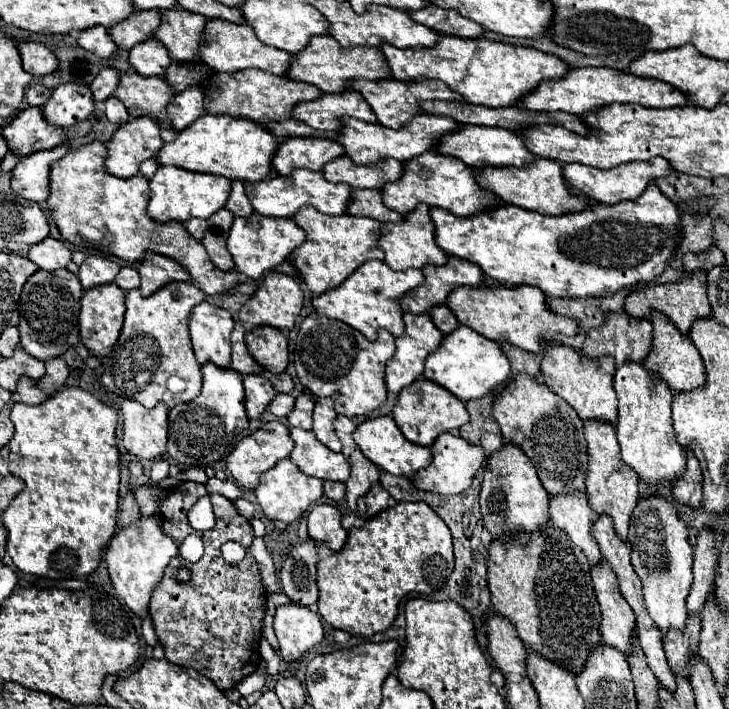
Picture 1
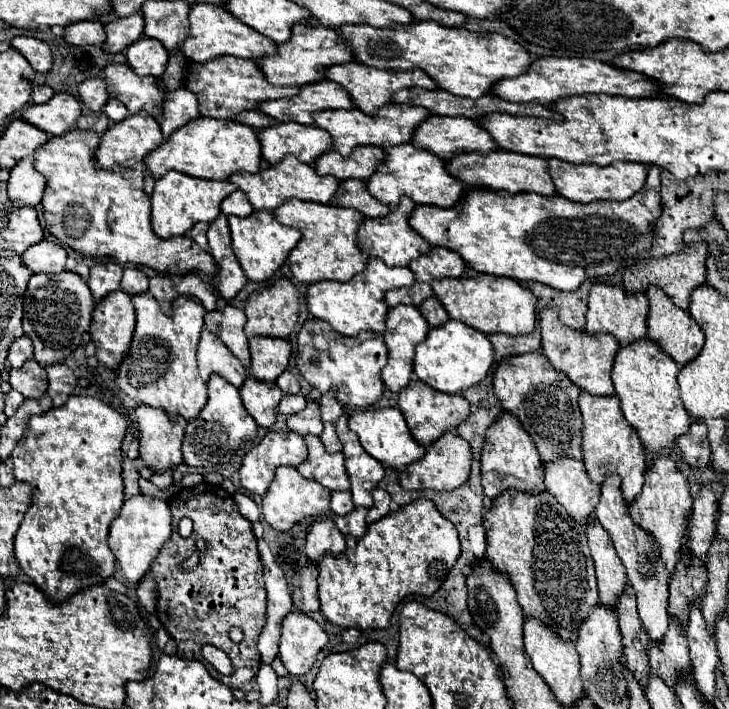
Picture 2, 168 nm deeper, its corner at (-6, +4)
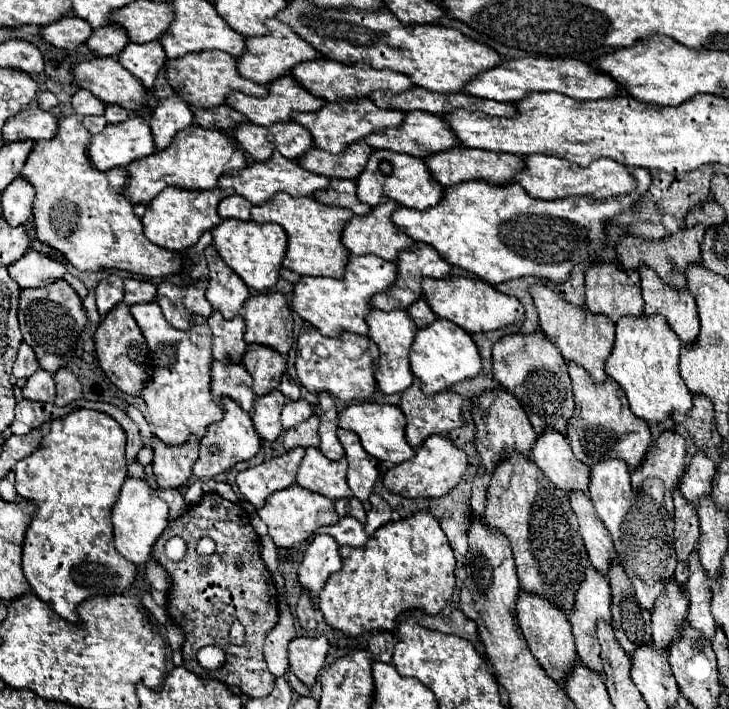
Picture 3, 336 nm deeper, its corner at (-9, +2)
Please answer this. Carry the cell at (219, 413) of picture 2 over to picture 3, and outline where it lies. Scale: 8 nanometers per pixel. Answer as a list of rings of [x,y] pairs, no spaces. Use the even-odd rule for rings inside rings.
[[[221,398],[221,404],[225,410],[223,418],[219,422],[211,424],[209,430],[205,432],[205,436],[199,440],[199,458],[193,466],[193,474],[197,478],[203,478],[203,480],[209,480],[209,478],[233,468],[237,462],[253,458],[261,446],[261,438],[253,426],[249,412],[239,408],[237,402],[233,402],[229,398]]]

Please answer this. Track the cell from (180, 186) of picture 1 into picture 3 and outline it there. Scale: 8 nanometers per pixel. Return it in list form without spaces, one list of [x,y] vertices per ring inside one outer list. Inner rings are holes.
[[[167,186],[157,198],[153,198],[143,216],[145,236],[167,250],[187,250],[193,246],[205,230],[213,230],[221,222],[217,214],[217,204],[225,198],[225,190],[185,190],[177,186]]]

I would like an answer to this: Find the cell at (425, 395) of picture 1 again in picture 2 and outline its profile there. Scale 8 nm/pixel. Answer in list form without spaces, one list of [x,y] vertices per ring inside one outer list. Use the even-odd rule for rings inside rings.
[[[412,380],[406,388],[400,390],[398,408],[402,410],[402,414],[406,418],[410,434],[414,436],[414,440],[420,446],[428,446],[440,434],[456,428],[470,414],[470,406],[462,394],[442,394],[442,392],[426,386],[424,382],[418,382],[418,380]]]

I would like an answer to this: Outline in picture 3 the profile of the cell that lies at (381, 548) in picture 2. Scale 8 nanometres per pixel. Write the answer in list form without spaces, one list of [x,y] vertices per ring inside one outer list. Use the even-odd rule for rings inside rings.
[[[427,510],[415,512],[397,522],[387,522],[369,538],[363,548],[341,546],[339,552],[343,558],[343,568],[325,582],[317,596],[317,608],[323,612],[329,626],[345,632],[347,636],[359,636],[369,630],[393,630],[397,614],[407,608],[421,608],[427,614],[437,614],[455,590],[453,550],[439,522]]]

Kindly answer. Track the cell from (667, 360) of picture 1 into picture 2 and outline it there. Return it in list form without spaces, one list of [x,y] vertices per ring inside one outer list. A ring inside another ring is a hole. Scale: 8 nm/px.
[[[648,286],[646,288],[646,296],[648,296],[648,302],[650,302],[650,310],[648,310],[648,338],[658,342],[658,346],[668,356],[672,356],[678,366],[684,366],[686,362],[696,358],[698,352],[704,346],[704,332],[702,332],[702,328],[692,320],[692,316],[688,312],[682,312],[668,298],[668,294],[662,288]]]

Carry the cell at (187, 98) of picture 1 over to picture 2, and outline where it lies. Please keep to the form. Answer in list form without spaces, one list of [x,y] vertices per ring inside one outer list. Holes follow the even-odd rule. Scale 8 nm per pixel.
[[[176,88],[164,94],[160,120],[160,130],[164,138],[170,138],[174,130],[178,130],[180,126],[188,124],[194,118],[198,118],[198,100],[190,90]]]

